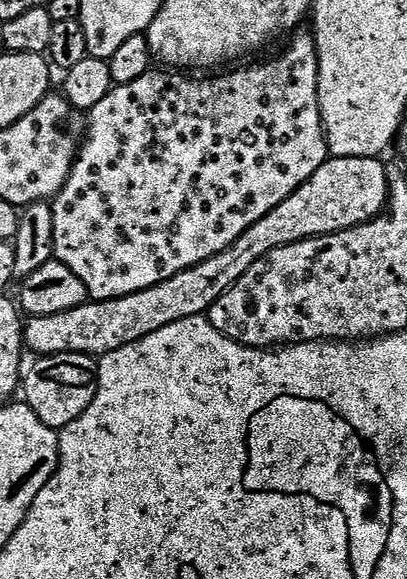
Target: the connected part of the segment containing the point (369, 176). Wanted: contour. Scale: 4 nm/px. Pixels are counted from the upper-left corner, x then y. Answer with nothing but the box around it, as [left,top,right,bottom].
[23,157,391,358]

